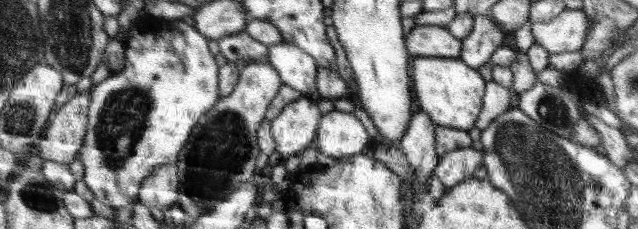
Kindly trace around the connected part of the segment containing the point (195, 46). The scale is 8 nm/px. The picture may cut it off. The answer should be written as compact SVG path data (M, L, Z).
M182 19L163 20L157 28L143 26L142 23L133 25L129 29L129 36L125 38L125 65L119 73L107 77L105 81L101 81L96 87L91 87L89 93L91 101L88 111L88 122L86 132L84 135L84 142L79 150L77 158L79 158L84 165L85 185L89 187L89 191L93 193L97 201L101 201L103 205L110 205L113 208L127 207L127 205L134 205L139 199L140 187L145 179L152 175L156 168L161 165L169 165L177 163L180 152L188 143L189 135L191 135L191 127L197 125L217 103L217 71L220 71L215 63L215 57L209 53L207 47L207 37L201 34L195 27L188 25Z

